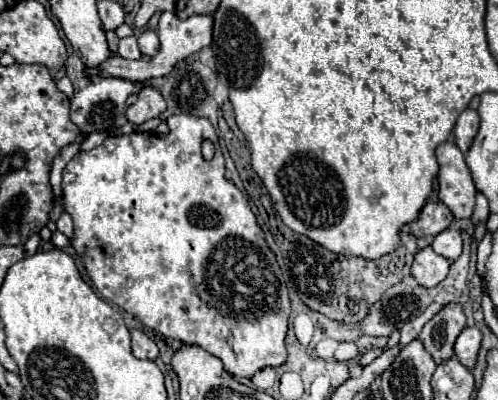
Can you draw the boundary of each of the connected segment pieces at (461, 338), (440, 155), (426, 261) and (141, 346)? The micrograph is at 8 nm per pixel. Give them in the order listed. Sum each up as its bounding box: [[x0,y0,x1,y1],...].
[[454,327,482,369],[436,139,476,219],[410,247,450,287],[130,329,158,359]]

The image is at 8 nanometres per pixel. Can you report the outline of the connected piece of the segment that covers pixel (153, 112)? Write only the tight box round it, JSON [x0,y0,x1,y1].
[126,87,166,125]

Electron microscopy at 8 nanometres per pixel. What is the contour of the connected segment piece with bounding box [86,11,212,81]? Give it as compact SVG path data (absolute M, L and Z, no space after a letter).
M164 11L160 15L160 25L158 25L158 35L160 35L160 49L154 57L150 59L138 59L138 61L128 61L118 55L110 57L106 63L102 63L98 69L86 69L88 75L102 75L102 77L120 77L128 81L148 81L154 77L164 77L168 75L174 65L194 53L198 53L202 47L208 47L212 43L212 15L194 15L190 19L178 19L174 11Z

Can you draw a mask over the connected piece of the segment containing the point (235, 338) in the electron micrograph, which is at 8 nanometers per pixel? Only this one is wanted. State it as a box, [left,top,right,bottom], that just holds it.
[62,115,290,377]

